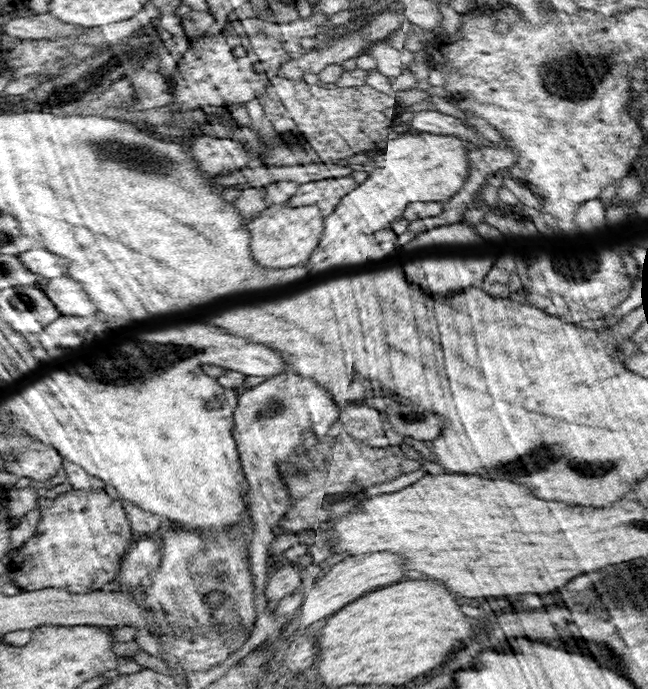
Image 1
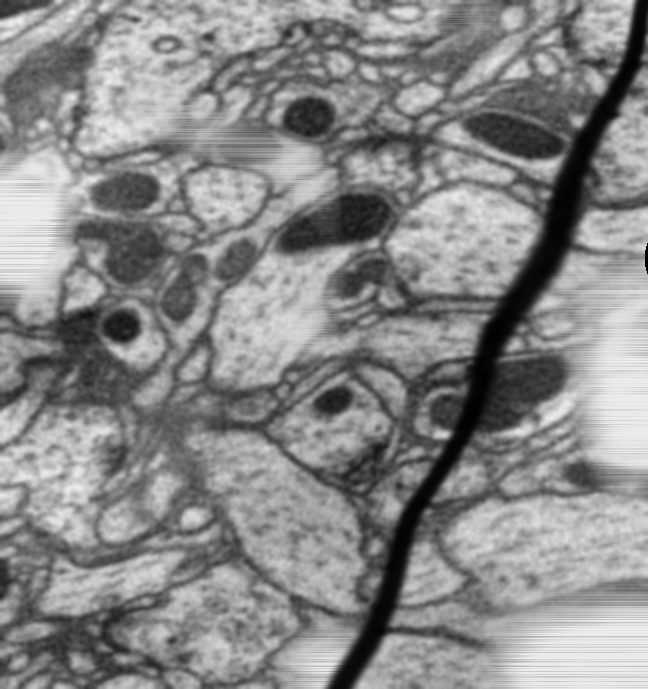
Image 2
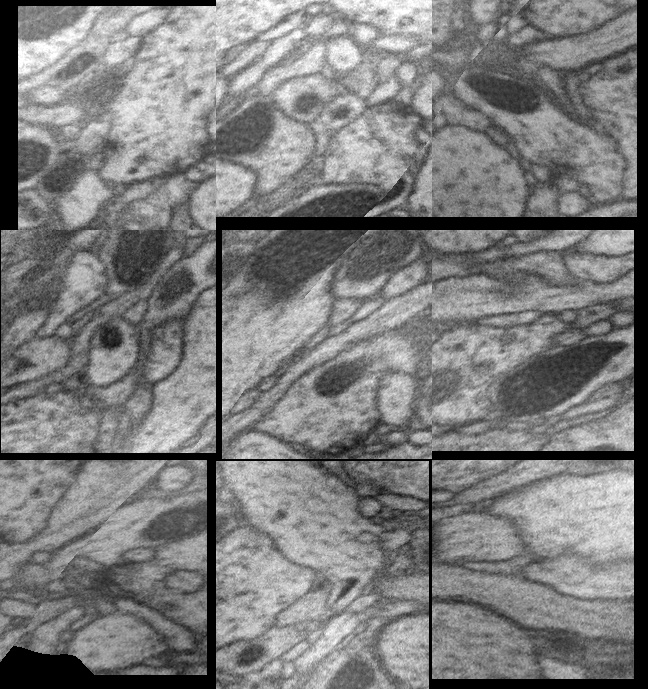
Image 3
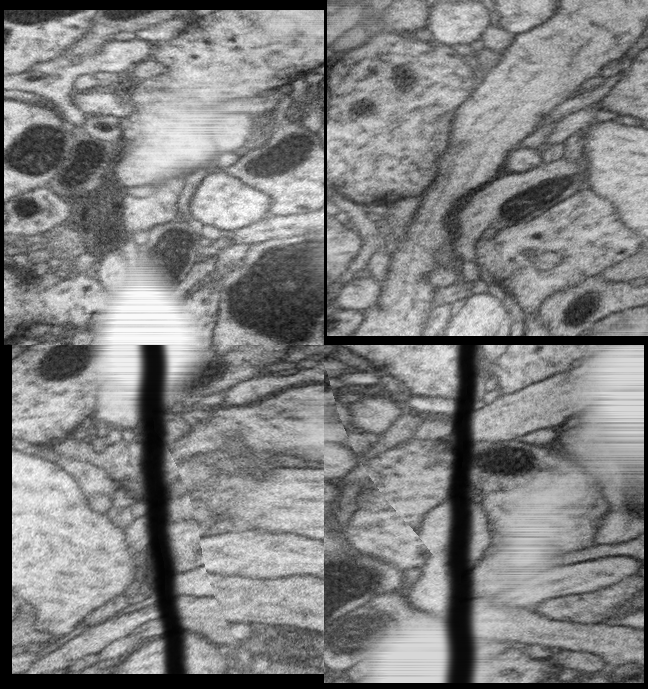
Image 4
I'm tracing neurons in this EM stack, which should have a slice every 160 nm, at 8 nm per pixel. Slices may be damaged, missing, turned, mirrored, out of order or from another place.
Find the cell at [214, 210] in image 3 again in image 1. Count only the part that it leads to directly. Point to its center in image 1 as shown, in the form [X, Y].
[291, 236]

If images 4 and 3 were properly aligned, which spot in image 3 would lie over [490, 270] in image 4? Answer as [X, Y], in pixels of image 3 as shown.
[147, 582]

